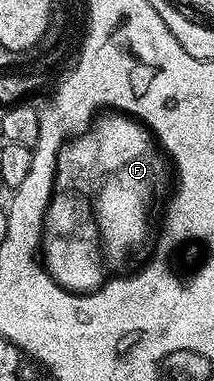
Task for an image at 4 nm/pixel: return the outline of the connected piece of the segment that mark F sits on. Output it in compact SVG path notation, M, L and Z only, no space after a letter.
M103 111L96 116L90 127L79 134L78 137L71 138L64 144L60 154L55 158L55 187L51 195L51 201L47 204L47 213L43 216L43 236L41 238L41 261L45 266L51 278L65 290L77 294L94 293L96 289L100 289L108 280L107 265L103 262L103 249L99 246L99 228L103 225L103 205L123 205L123 245L119 245L115 249L115 253L119 257L127 257L143 240L147 237L147 224L151 221L151 216L155 213L155 208L159 205L159 196L163 193L163 180L167 177L167 169L163 166L165 162L164 154L161 152L160 146L157 144L152 132L143 124L142 121L136 121L134 117L118 111Z

